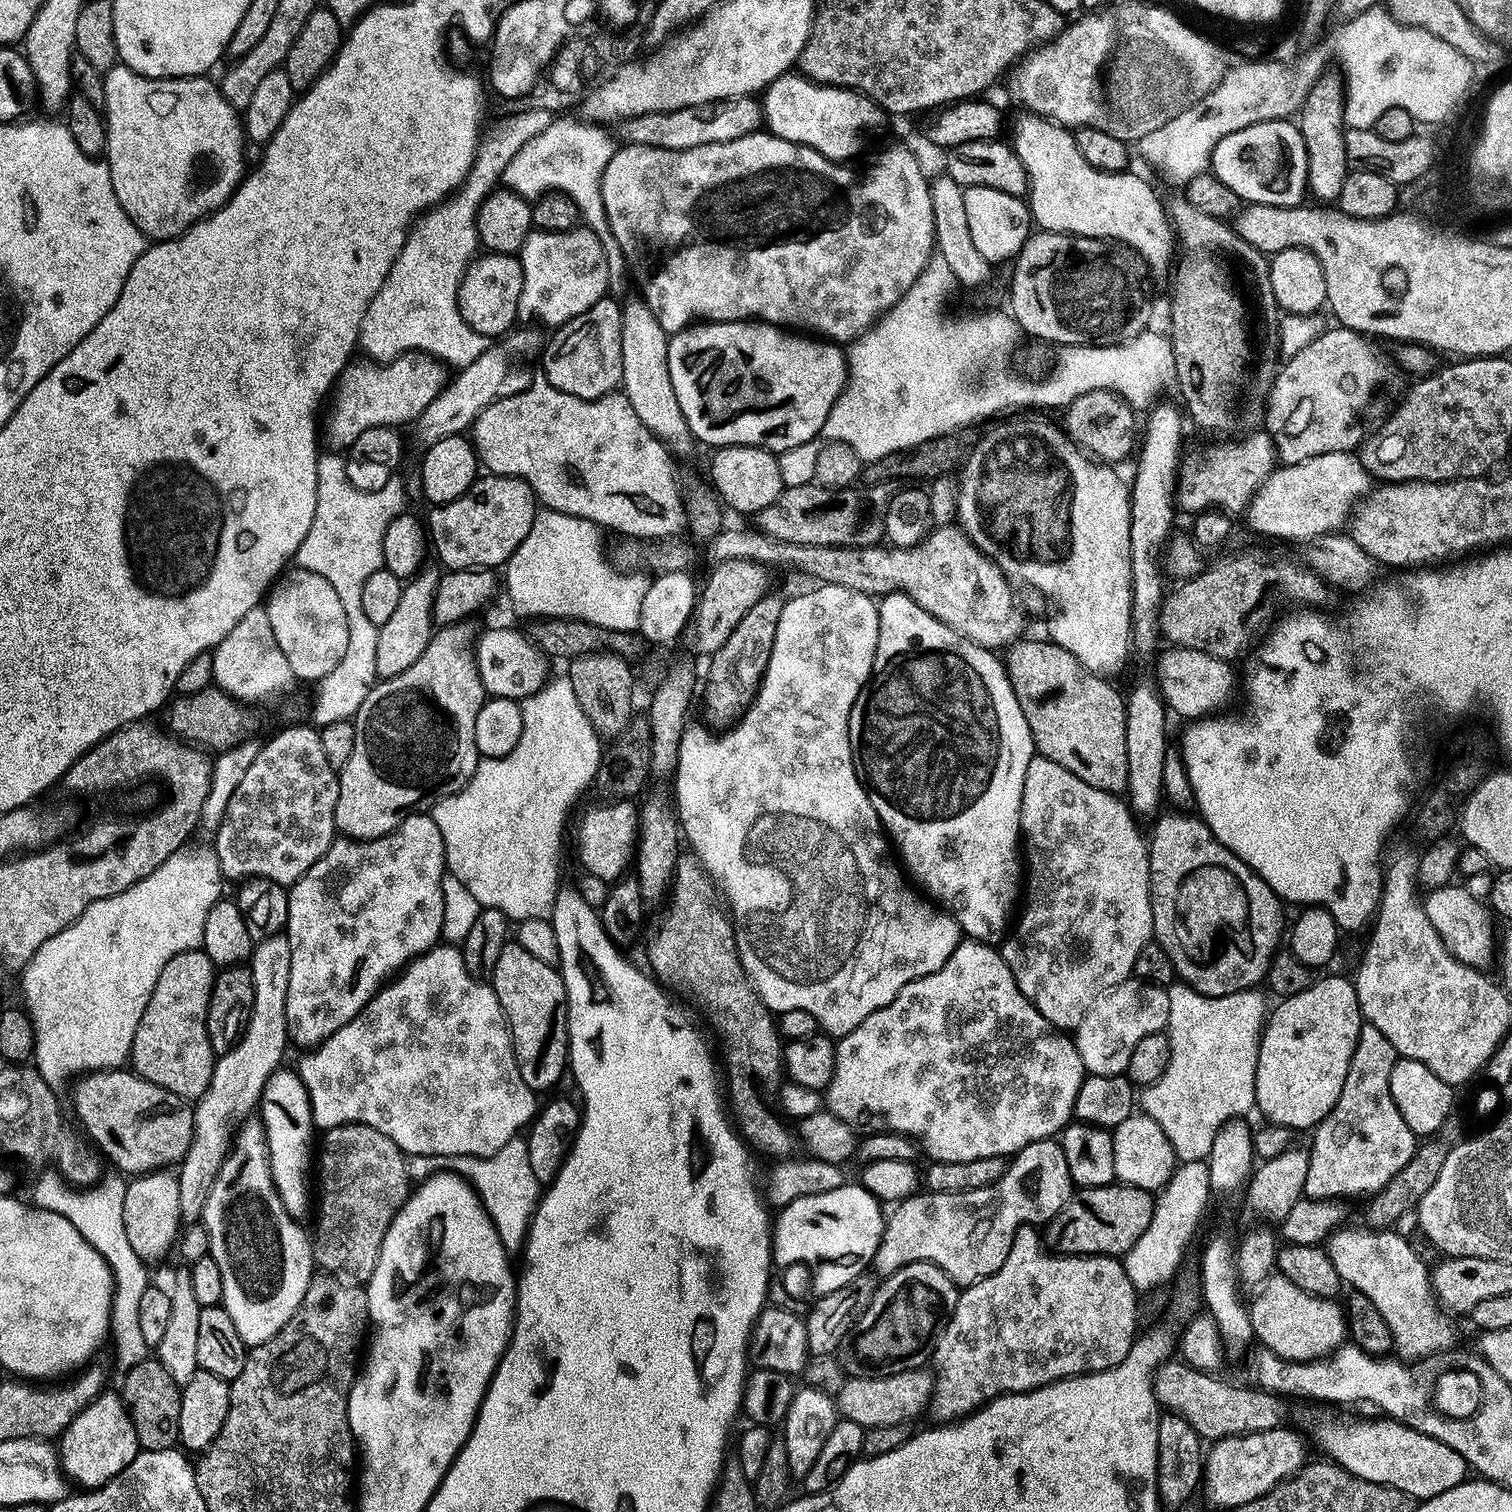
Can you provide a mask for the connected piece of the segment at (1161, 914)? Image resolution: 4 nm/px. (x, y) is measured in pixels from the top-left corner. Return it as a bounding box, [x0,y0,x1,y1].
[1148,810,1286,996]

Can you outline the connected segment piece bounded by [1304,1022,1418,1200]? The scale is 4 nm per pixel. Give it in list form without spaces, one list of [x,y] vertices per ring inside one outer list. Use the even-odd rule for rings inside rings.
[[[1364,1022],[1358,1030],[1358,1042],[1354,1046],[1354,1054],[1350,1058],[1350,1070],[1346,1070],[1346,1082],[1342,1082],[1342,1094],[1338,1094],[1338,1102],[1334,1102],[1334,1110],[1326,1114],[1326,1118],[1317,1124],[1311,1133],[1312,1144],[1310,1143],[1310,1170],[1306,1170],[1306,1186],[1304,1196],[1310,1200],[1340,1200],[1344,1196],[1364,1196],[1371,1197],[1377,1192],[1381,1192],[1410,1162],[1410,1158],[1416,1153],[1418,1147],[1418,1137],[1416,1133],[1406,1126],[1406,1118],[1398,1110],[1394,1098],[1390,1094],[1390,1070],[1394,1070],[1398,1059],[1398,1053],[1378,1030],[1378,1026]]]

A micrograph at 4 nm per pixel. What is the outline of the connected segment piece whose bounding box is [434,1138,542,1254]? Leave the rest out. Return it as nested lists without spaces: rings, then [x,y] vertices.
[[[513,1138],[495,1149],[493,1156],[438,1156],[434,1160],[435,1171],[453,1172],[463,1176],[484,1203],[486,1214],[498,1230],[498,1238],[509,1254],[516,1254],[523,1249],[528,1235],[528,1223],[536,1212],[540,1202],[542,1186],[538,1178],[534,1178],[534,1170],[530,1167],[530,1150],[524,1138]]]

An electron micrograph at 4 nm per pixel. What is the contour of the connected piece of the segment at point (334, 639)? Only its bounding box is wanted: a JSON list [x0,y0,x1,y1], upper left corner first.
[266,568,348,681]

